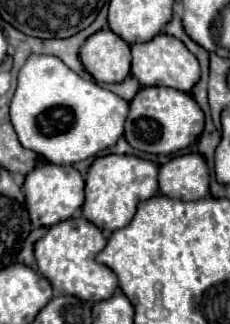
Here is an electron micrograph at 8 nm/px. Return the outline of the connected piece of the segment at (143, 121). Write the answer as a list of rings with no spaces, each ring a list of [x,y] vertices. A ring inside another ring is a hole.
[[[141,87],[129,105],[131,111],[125,121],[125,139],[133,149],[169,155],[189,147],[203,131],[203,111],[189,93],[171,87]]]

